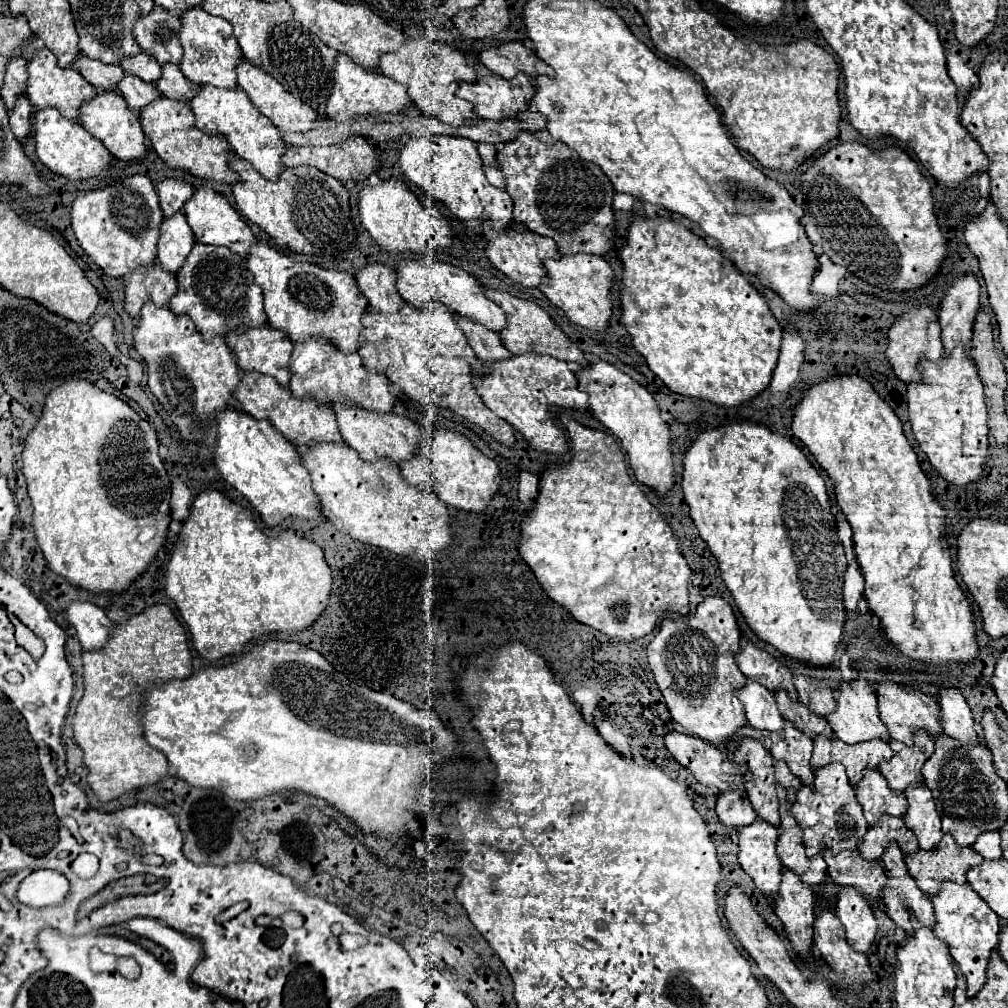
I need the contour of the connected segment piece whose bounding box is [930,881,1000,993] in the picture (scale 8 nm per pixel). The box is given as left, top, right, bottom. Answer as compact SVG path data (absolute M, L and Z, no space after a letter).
M940 881L940 889L930 895L930 901L934 905L934 935L948 943L958 969L968 981L968 993L978 993L978 989L982 989L982 981L986 979L988 953L998 945L998 915L970 885L958 885L954 881Z

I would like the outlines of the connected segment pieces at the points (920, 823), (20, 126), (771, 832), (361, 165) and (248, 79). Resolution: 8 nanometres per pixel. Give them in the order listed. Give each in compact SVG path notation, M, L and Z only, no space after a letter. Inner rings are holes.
M920 781L918 785L906 787L904 793L908 797L908 811L904 813L906 825L914 829L914 835L922 849L934 849L934 843L938 843L942 837L942 829L930 789L924 781Z
M18 95L14 107L8 111L8 117L10 117L10 129L14 131L14 135L20 141L26 139L30 133L30 115L32 115L32 105L30 105L28 97Z
M756 817L754 823L738 829L738 863L754 879L754 885L766 895L774 897L780 885L780 859L774 841L778 827Z
M352 135L348 137L348 141L342 141L338 145L328 145L328 147L314 147L314 145L304 145L304 147L298 147L298 145L292 145L286 149L286 153L282 155L282 165L286 167L298 167L298 165L312 165L312 167L318 167L320 171L340 179L340 181L362 181L362 179L368 179L372 173L376 173L378 169L378 159L374 155L374 149L368 145L368 141L360 135Z
M242 57L242 61L238 63L238 69L236 69L236 75L238 75L238 87L242 87L250 101L258 107L260 113L264 113L282 133L288 133L288 131L308 131L312 129L312 121L316 119L316 111L306 105L304 101L296 99L288 89L284 89L274 77L270 77L264 69L260 69L258 65L250 63L246 57Z

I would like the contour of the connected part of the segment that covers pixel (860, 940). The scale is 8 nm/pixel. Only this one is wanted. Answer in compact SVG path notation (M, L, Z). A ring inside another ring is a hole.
M840 887L836 913L854 949L868 953L876 937L876 919L872 905L866 901L862 893L858 893L858 887Z

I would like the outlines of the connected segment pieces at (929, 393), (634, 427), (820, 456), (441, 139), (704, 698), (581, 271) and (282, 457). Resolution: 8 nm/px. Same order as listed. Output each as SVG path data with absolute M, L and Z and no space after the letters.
M956 345L950 355L942 355L938 361L922 357L918 373L922 381L908 383L908 415L920 449L946 481L954 485L976 481L988 455L988 423L984 389L970 351Z
M596 355L588 357L588 363L576 371L576 379L578 389L586 391L590 397L590 411L608 429L608 433L620 441L620 447L628 455L628 463L634 469L636 479L648 487L654 487L660 495L668 493L668 489L674 485L670 431L660 417L654 397L646 391L646 387L616 369L612 363L606 363Z
M832 375L804 391L802 401L794 407L792 431L816 457L822 469L836 481L838 505L846 513L854 531L852 539L856 543L856 559L866 581L864 595L870 611L880 617L888 639L898 645L904 655L916 661L948 667L970 663L978 653L974 615L964 591L954 579L950 551L942 539L944 509L934 501L930 481L920 469L918 457L902 431L902 421L892 407L878 397L872 383L864 377Z
M430 135L430 137L410 137L400 149L400 167L404 175L434 199L442 201L452 213L466 221L468 229L482 233L482 215L486 215L494 229L502 231L512 221L512 197L506 189L494 187L486 181L482 157L478 155L476 143L466 137L450 135Z
M718 595L706 597L694 615L682 617L666 617L654 635L652 643L648 645L648 663L656 677L656 683L666 699L668 711L676 711L676 721L684 727L688 735L698 735L708 743L722 743L736 735L736 731L746 723L744 707L738 697L734 697L734 687L744 685L746 677L738 669L734 661L734 653L740 645L740 631L736 625L736 617L732 607Z
M560 255L558 259L546 259L542 261L546 275L540 283L540 291L556 305L560 307L574 323L602 331L612 315L612 297L610 297L610 285L614 279L614 273L610 265L600 255Z
M234 407L218 411L216 421L218 435L214 447L214 467L252 503L268 527L276 527L286 517L316 519L322 515L310 485L310 473L300 465L296 447L280 431L276 431L270 421L256 419Z

